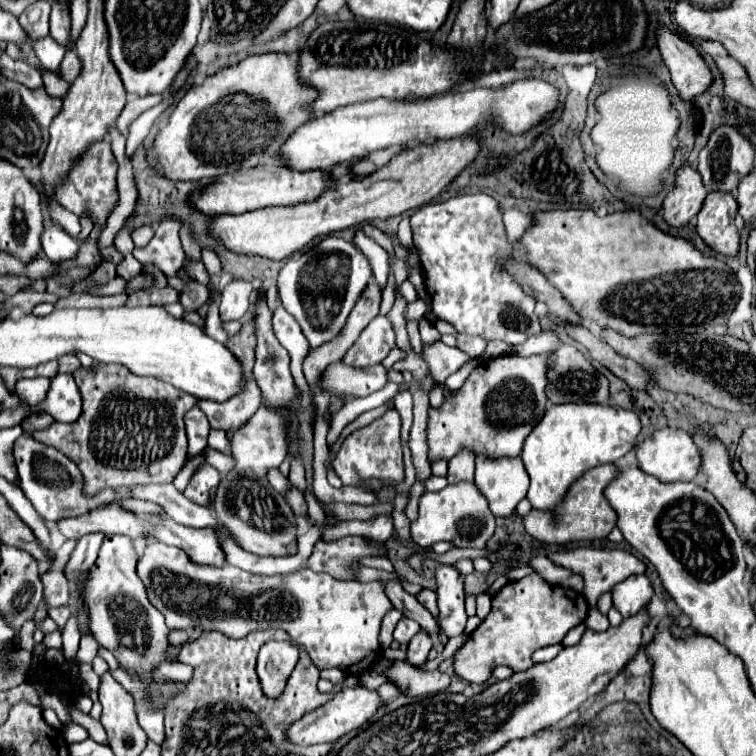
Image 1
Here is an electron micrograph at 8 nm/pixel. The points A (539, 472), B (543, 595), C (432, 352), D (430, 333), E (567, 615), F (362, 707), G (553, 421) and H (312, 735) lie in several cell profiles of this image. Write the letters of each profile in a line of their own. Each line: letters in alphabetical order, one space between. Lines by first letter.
A G
B E
C
D
F H

